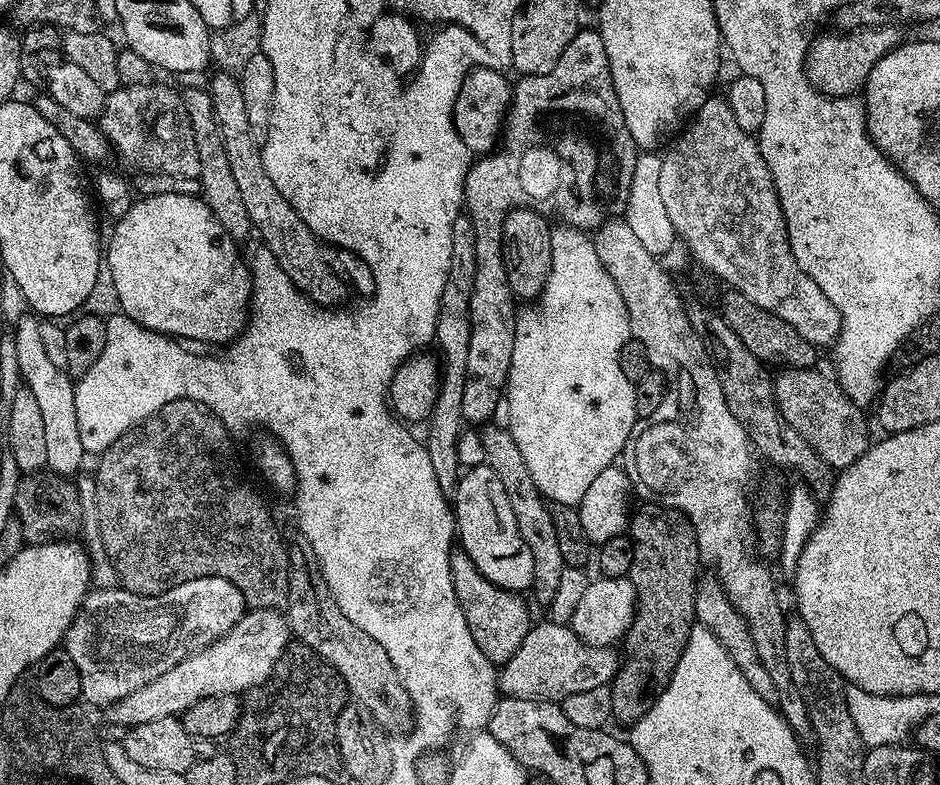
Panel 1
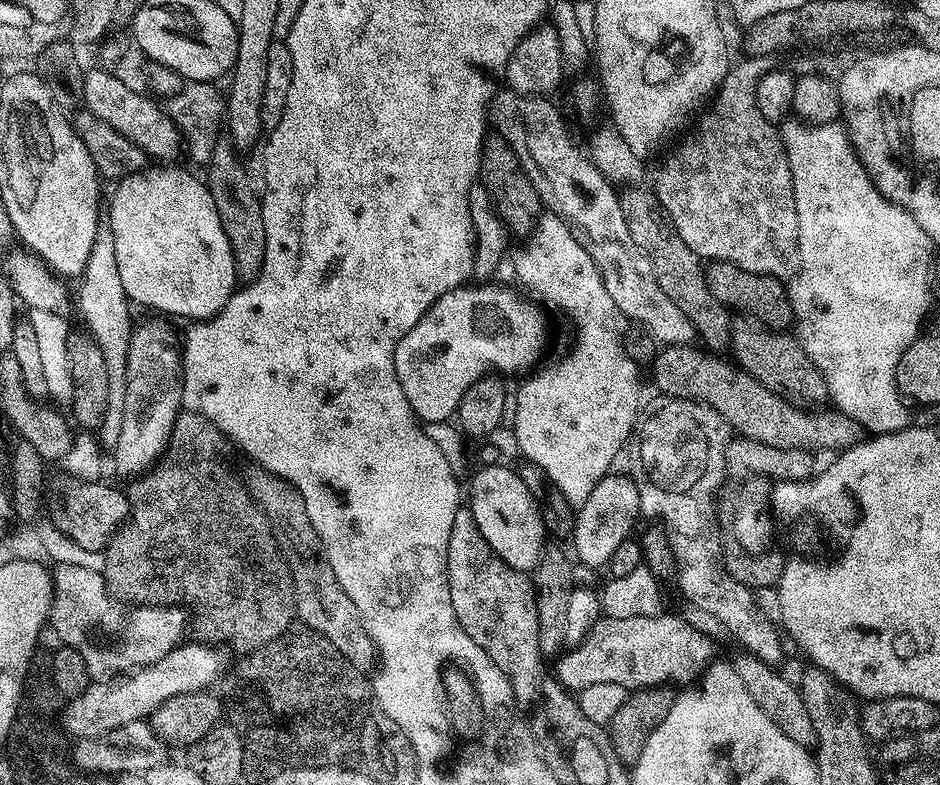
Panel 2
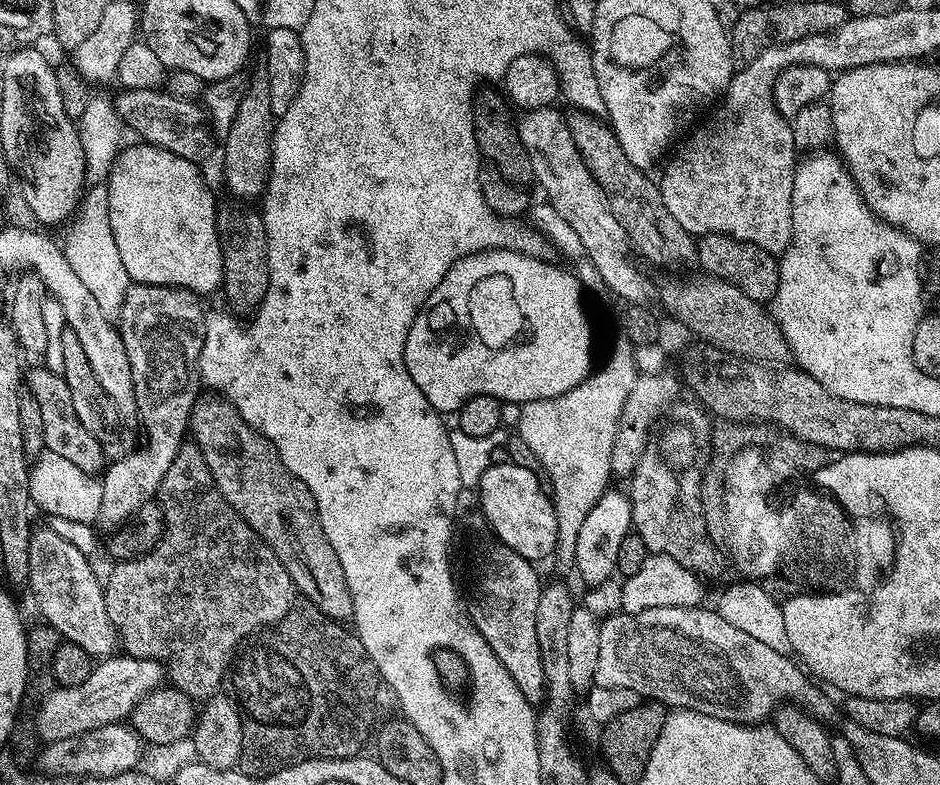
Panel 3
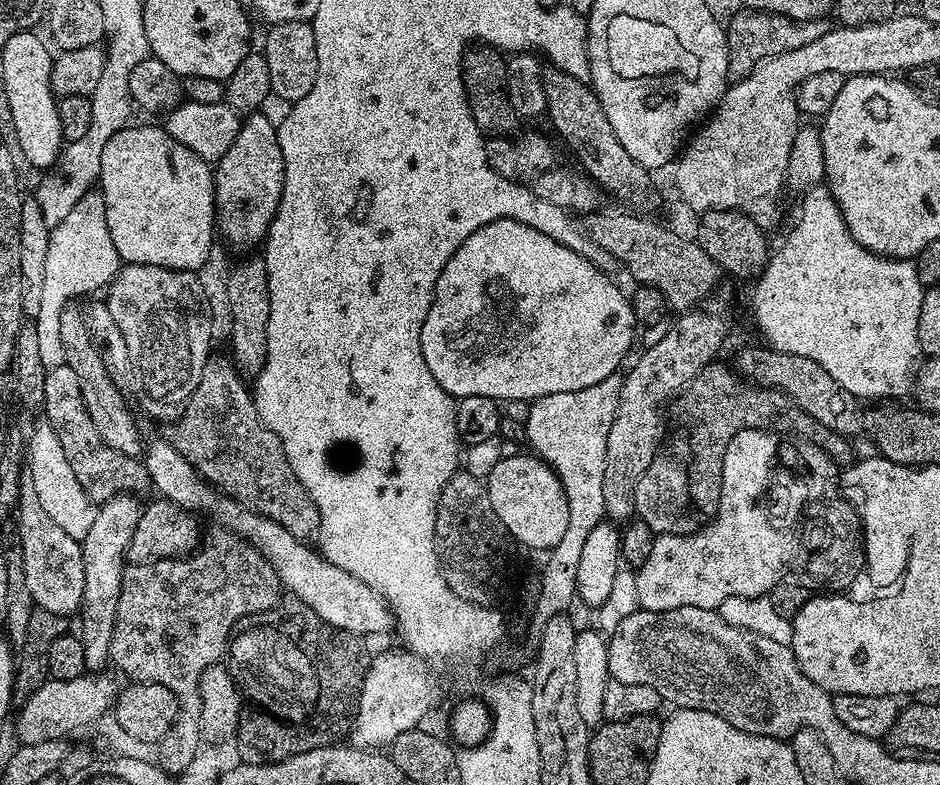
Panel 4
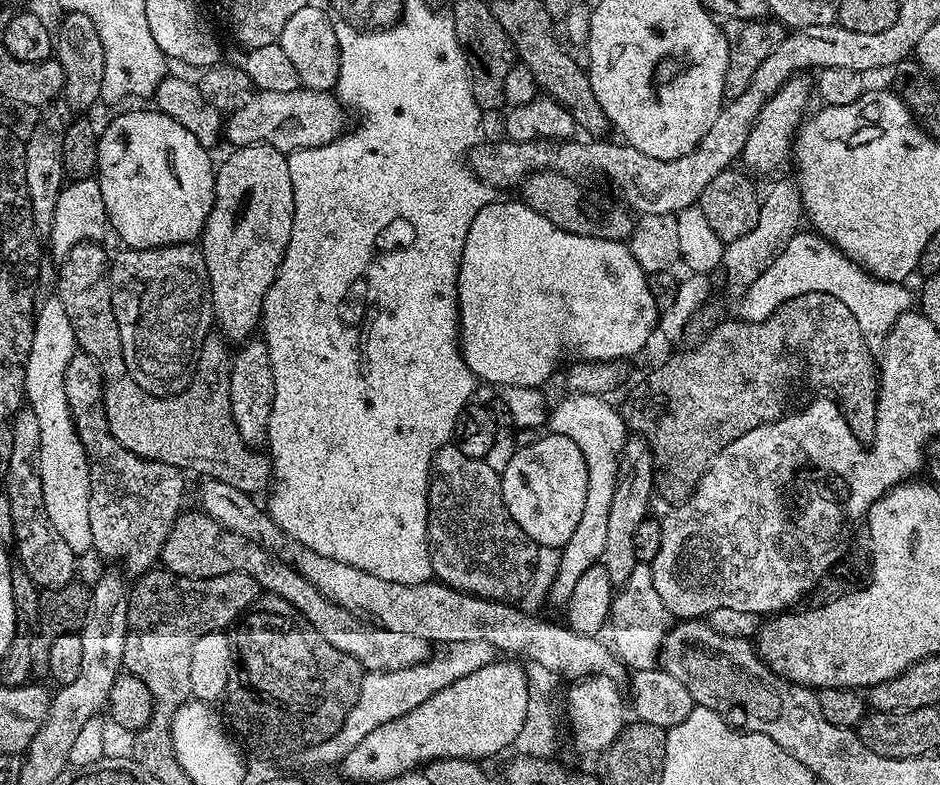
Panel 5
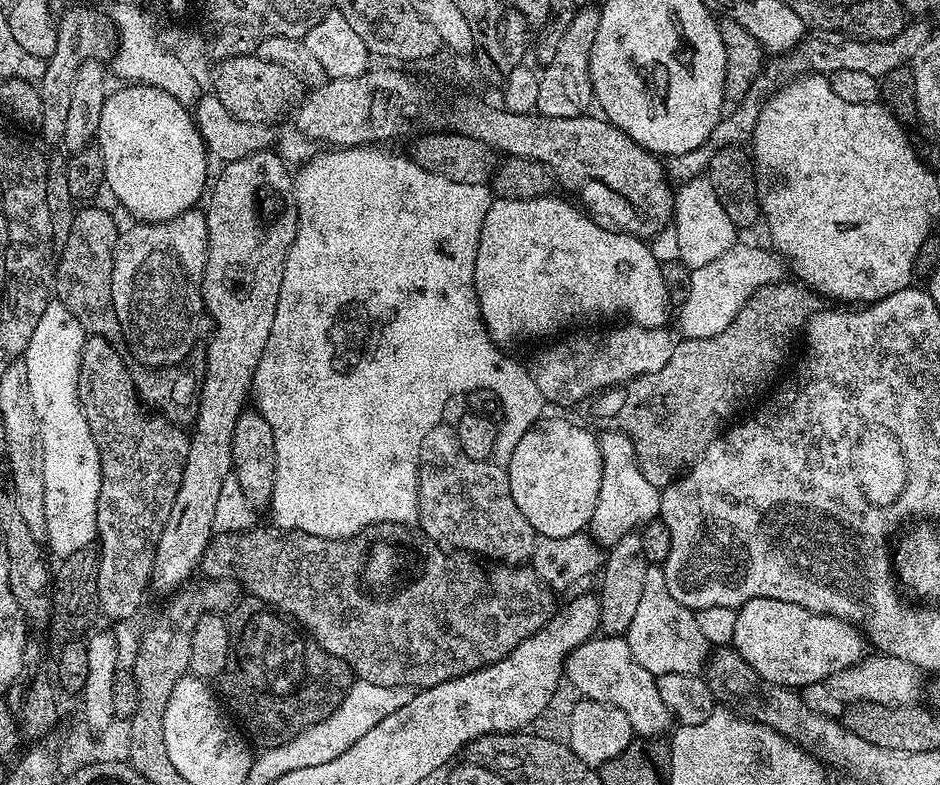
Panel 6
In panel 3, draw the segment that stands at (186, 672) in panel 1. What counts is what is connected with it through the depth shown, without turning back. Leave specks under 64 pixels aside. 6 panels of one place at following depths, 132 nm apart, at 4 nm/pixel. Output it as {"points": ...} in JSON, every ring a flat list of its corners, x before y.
{"points":[[127,654,101,659,82,686,57,687,44,697,36,715,37,735,43,741,51,742,98,730,98,726,127,721,140,699,161,687,165,680,166,668,159,660,135,660]]}

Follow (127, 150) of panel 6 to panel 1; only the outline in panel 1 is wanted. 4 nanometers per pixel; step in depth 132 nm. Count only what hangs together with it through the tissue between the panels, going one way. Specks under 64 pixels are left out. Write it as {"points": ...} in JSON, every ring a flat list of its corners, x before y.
{"points":[[148,194,143,198,137,199,127,214,115,221,112,248,106,252,120,299,119,311,151,332,161,332,184,342,205,340,219,346,231,344,244,331,252,302,250,268,236,249,237,241,200,196]]}

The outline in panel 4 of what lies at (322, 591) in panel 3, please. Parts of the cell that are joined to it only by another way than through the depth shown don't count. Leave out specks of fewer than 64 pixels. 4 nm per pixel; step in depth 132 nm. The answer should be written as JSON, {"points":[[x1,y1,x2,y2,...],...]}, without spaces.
{"points":[[224,356,215,362,211,361,207,363,206,367,207,372,204,372,203,387,200,387,199,391,196,392,195,400,192,400,191,411,185,413,181,412,179,420,175,421,173,428,176,429,173,430,172,436,170,435,170,443,176,448,179,448,180,453,191,462,196,468,196,471,199,472,200,475,216,489,216,491,222,492,232,500,238,501,242,506,250,509,250,511,256,512,260,516,270,518,274,522,278,522,278,526,282,526,299,540,307,541,310,538,308,536,315,537,320,531,320,515,318,514,318,510,314,506,314,502,310,498,306,486,302,486,302,482,298,482,298,474,294,474,294,470,290,466,290,462,286,458,286,450,282,446,278,434,274,434,274,430,270,430,262,422,262,418,256,409,256,402,253,393,250,391,249,385,247,388,247,386,240,381,240,379,242,379,241,373,234,367,233,361]]}

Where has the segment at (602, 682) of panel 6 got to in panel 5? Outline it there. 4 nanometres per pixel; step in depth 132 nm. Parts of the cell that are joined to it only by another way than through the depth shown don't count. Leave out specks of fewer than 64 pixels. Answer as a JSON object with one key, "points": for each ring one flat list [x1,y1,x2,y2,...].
{"points":[[211,478,203,481,200,488,200,504,203,515,218,522,234,534,242,534,247,540,258,542,273,556,279,556,285,564,296,569,316,591,328,600,333,600,347,612,367,618,379,627,397,632,403,636,413,636,436,646,447,646,454,642,486,642,493,650,513,652,513,657,535,661,557,677,569,676,575,682,589,674,602,676,615,673,618,660,595,635,580,636,563,623,551,624,536,616,519,612,519,607,503,600,484,600,459,592,447,584,429,582,427,584,380,583,374,574,358,570,346,562,326,558,307,548,304,544,289,538,272,521,271,515,255,504,253,497,221,480]]}

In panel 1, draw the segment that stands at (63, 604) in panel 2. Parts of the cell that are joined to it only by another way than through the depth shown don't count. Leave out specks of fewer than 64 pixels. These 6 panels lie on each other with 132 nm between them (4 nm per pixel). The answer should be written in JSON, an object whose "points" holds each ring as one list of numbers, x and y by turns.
{"points":[[217,576,187,580,160,596,140,596,123,586,89,591,62,641,70,658,74,658,74,666,78,666,78,674,82,678,81,697,92,704,107,706,126,698,126,694,134,694,134,690,142,690,142,686,178,666,178,662,185,660,189,652,210,646,225,636,244,617,241,611,243,603,240,587]]}

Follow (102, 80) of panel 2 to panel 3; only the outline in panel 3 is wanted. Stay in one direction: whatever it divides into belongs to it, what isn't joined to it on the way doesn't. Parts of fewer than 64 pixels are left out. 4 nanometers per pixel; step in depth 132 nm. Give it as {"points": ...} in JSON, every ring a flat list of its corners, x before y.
{"points":[[130,90,117,91,114,107,120,115,120,121,129,133,137,132,145,144,153,144,162,150,170,150,176,158,186,158,197,162,212,148,214,137,206,119,206,113,199,103,190,100,179,100,167,90]]}

